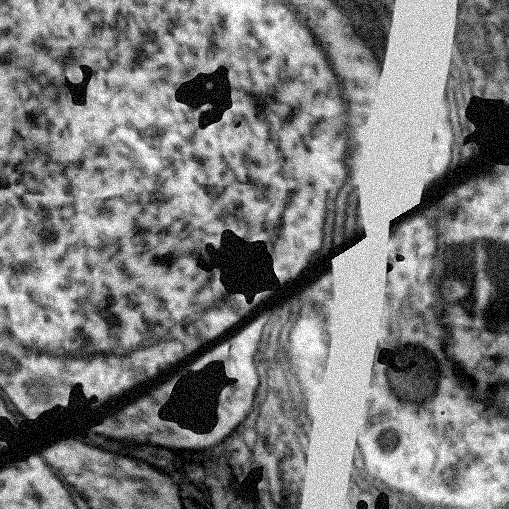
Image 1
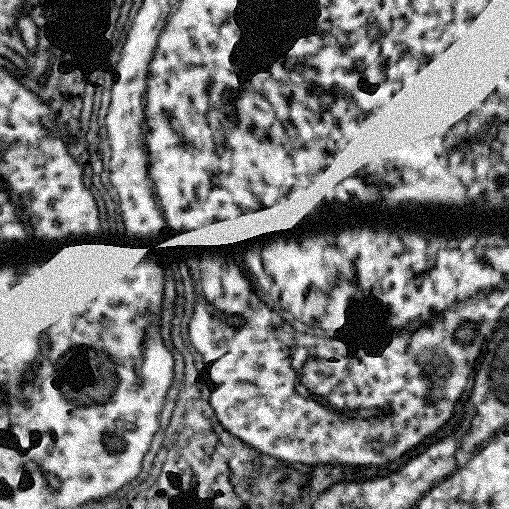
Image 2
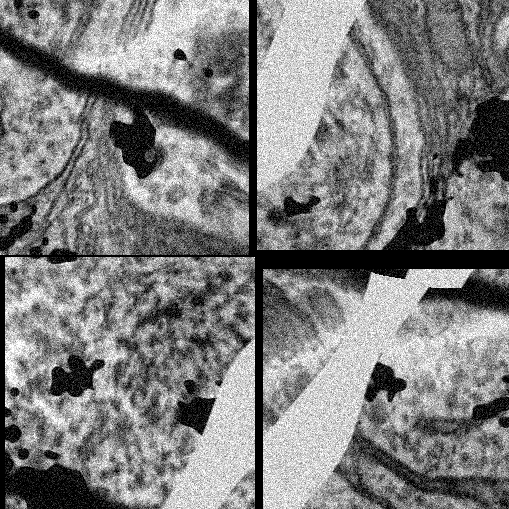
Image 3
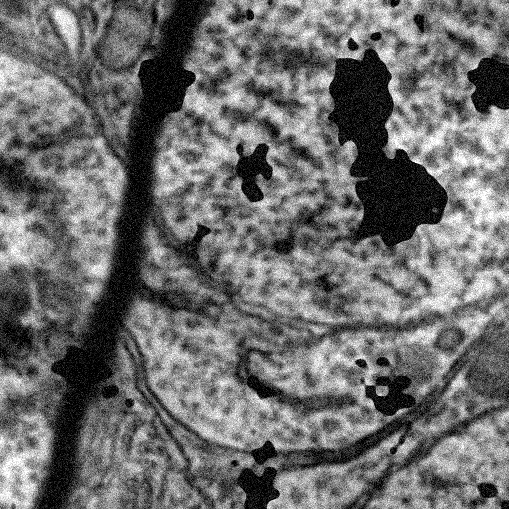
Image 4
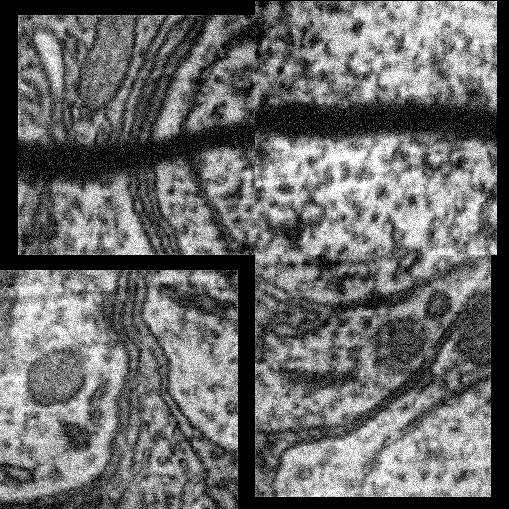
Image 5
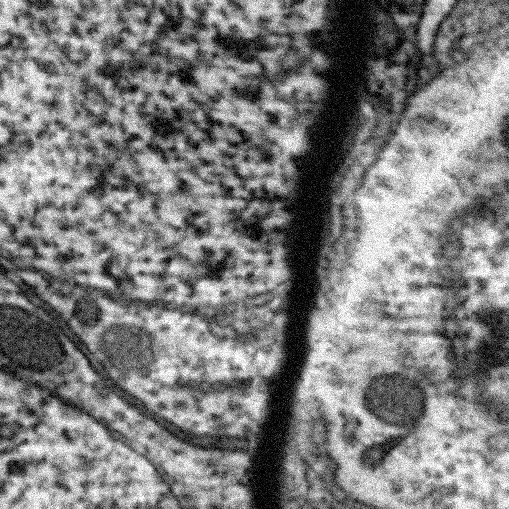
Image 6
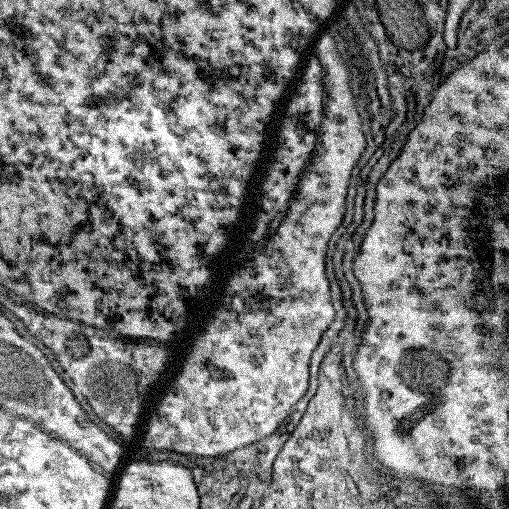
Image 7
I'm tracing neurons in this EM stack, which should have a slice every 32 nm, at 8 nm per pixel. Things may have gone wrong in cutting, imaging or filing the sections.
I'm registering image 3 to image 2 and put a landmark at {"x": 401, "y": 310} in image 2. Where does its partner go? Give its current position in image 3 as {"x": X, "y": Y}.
{"x": 425, "y": 311}

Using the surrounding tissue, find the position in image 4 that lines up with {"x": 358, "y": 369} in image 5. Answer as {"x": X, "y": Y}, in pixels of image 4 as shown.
{"x": 357, "y": 392}

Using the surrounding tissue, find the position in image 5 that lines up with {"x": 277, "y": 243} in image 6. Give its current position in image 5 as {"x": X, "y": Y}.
{"x": 279, "y": 244}

